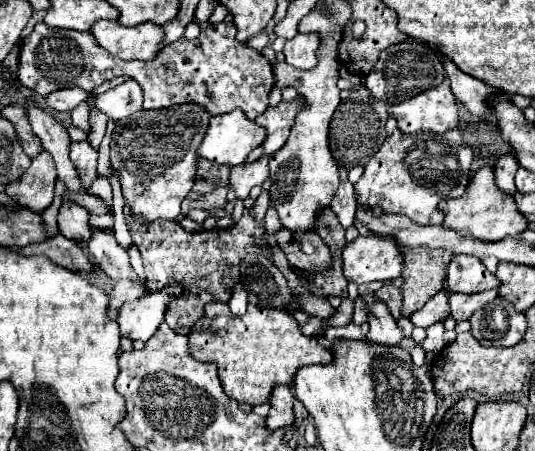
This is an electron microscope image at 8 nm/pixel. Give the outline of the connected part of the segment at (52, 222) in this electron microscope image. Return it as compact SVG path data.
M57 183L55 185L55 199L53 203L43 211L43 225L45 225L45 231L47 231L47 239L55 237L57 235L57 213L59 213L59 207L63 203L63 195L65 195L67 187L63 187L63 183Z

